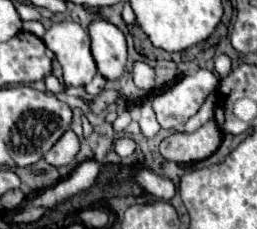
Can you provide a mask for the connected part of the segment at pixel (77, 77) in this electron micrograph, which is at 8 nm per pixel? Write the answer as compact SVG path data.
M54 23L46 29L42 41L50 51L54 51L64 71L64 87L84 87L98 73L90 53L88 31L78 23Z

